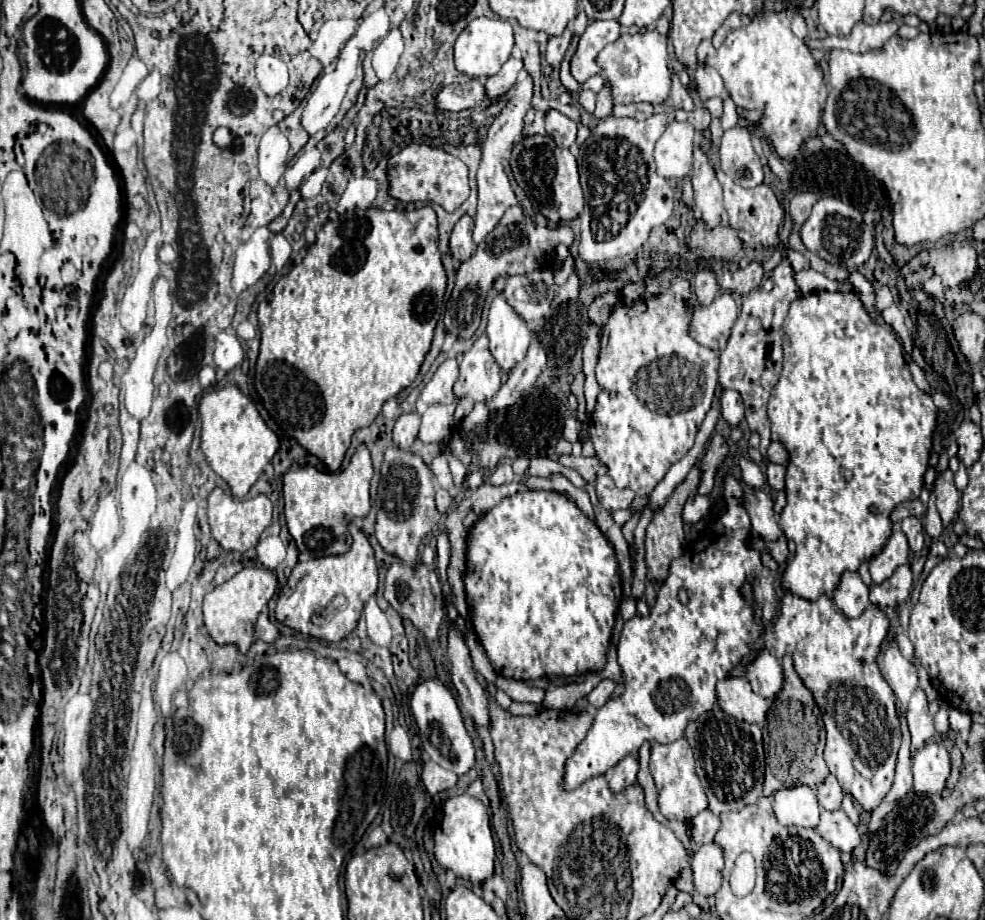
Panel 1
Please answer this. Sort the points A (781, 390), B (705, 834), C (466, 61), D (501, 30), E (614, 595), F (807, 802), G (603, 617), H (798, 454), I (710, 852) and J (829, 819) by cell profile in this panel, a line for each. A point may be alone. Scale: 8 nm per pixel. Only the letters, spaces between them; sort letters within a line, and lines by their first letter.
A H
B
C D
E G
F
I
J

